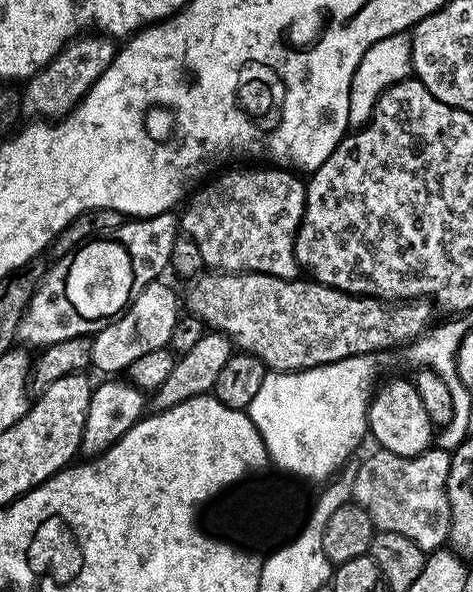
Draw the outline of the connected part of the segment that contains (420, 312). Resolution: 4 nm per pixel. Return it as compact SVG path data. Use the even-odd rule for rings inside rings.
M242 271L239 273L201 273L195 276L195 278L193 278L185 287L188 288L185 289L184 295L182 291L183 306L185 303L185 305L188 306L185 308L187 308L191 314L199 317L199 319L204 323L205 328L219 331L220 334L225 335L225 337L232 342L233 348L250 353L254 357L258 357L262 360L264 366L267 367L269 371L305 371L311 367L321 367L327 363L342 361L346 357L381 353L380 351L388 351L391 347L402 346L401 348L403 348L405 345L419 340L421 335L425 331L429 330L430 324L433 322L432 311L434 312L434 307L431 302L385 301L382 299L372 299L368 295L348 295L345 291L339 291L333 287L327 287L325 283L317 283L316 280L311 277L279 279L273 275L258 273L257 271Z

